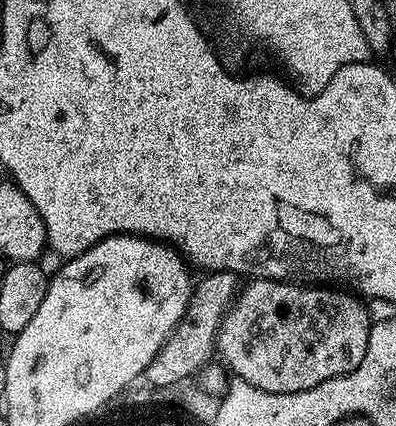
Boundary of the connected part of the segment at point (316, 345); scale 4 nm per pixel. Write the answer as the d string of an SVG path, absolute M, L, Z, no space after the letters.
M252 278L236 293L236 299L222 318L216 335L216 352L221 356L223 367L235 379L250 382L250 386L258 386L258 390L263 392L290 394L310 390L310 386L318 386L318 382L354 370L358 362L366 358L366 342L370 342L372 325L367 303L351 291L337 290L332 286L305 286L287 280Z

